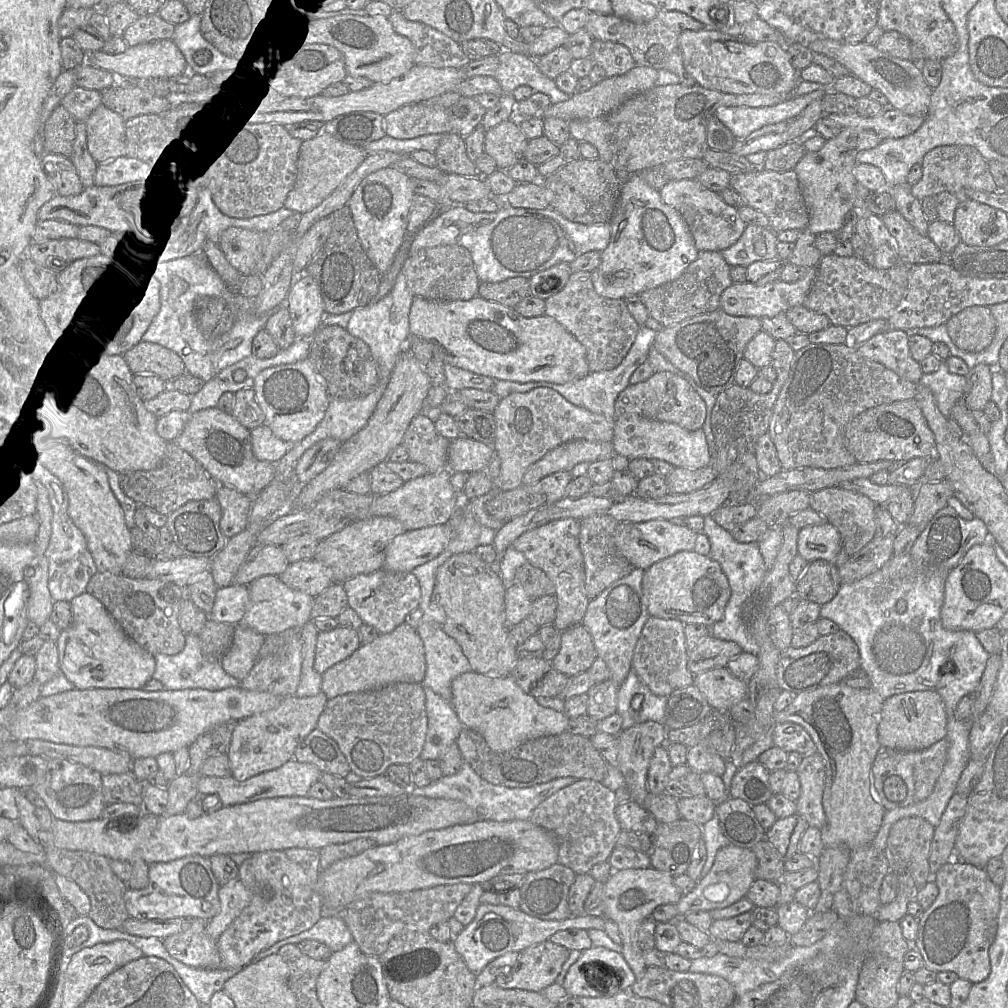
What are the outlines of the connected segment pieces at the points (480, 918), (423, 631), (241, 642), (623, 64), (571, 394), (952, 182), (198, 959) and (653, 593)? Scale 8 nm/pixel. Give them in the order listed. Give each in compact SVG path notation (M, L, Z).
M480 904L473 920L453 937L452 943L468 969L478 974L492 960L508 953L521 952L527 947L548 940L558 931L570 929L597 929L604 931L606 918L600 913L590 913L564 920L541 920L519 908L504 905Z
M446 547L439 556L412 570L412 573L416 576L421 588L421 597L418 608L422 610L422 618L417 628L417 632L423 641L426 659L426 674L421 684L424 688L431 688L441 698L449 701L450 704L452 700L452 681L461 674L472 671L472 668L458 642L444 632L443 625L445 622L445 611L439 603L433 600L433 590L438 568L451 556L458 553L459 552L455 550L449 551Z
M236 624L233 643L220 660L220 664L225 672L240 682L245 679L258 659L258 653L264 638L263 634L244 624Z
M594 39L590 57L605 70L607 77L622 75L636 67L630 50L611 41Z
M646 325L641 326L628 354L622 363L612 370L590 372L587 376L581 379L569 381L564 384L556 384L546 381L520 383L509 380L496 380L492 392L497 394L502 399L513 393L525 393L535 388L549 387L556 390L566 400L576 406L614 418L615 404L619 395L632 383L632 377L636 369L648 359L649 350L655 342L657 333L658 332L647 327Z
M965 145L940 146L925 154L921 161L922 177L911 186L911 192L915 198L922 200L925 197L937 196L941 192L949 192L957 197L959 201L970 200L968 198L972 191L995 192L998 191L995 181L989 171L988 161L973 147Z
M192 919L185 931L163 940L169 954L183 964L195 968L221 969L221 956L216 940L206 934L208 921Z
M694 550L678 552L644 570L642 591L650 616L706 626L720 620L731 594L728 579L719 563Z

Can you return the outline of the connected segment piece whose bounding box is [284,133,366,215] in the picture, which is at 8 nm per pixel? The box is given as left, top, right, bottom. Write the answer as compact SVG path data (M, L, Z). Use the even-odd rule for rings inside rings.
M320 133L302 141L297 160L297 178L287 195L284 207L293 214L305 214L320 205L365 158L364 148L343 143L331 135Z

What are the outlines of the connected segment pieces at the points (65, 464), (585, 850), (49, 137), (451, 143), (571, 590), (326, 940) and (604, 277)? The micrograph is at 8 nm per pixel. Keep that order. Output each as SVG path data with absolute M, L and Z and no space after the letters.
M42 439L32 448L39 463L60 484L67 501L67 513L83 533L97 570L121 573L132 551L130 532L103 466L77 453L60 439Z
M577 779L543 801L532 812L529 820L554 836L558 843L558 863L579 875L589 873L594 865L607 861L616 846L616 840L622 830L615 814L616 806L615 792L603 783L592 779Z
M59 105L45 125L44 149L47 154L58 154L70 159L76 137L76 121Z
M456 132L445 133L434 154L436 166L445 174L479 175L475 162L467 156L464 137Z
M563 518L548 522L520 535L512 547L521 552L527 562L541 569L551 579L557 598L553 625L558 632L582 622L590 601L585 590L583 556L579 547L580 521Z
M325 913L309 930L289 937L288 940L285 941L285 945L297 945L306 939L324 943L332 953L343 949L353 941L352 934L343 918L341 915L335 913Z
M640 173L631 174L623 183L621 191L621 203L616 217L611 224L611 237L607 248L602 251L602 259L600 265L592 272L592 282L595 291L608 298L628 298L635 294L642 294L652 288L659 287L668 282L677 279L689 266L695 261L699 255L699 250L695 247L693 238L688 230L687 225L683 221L680 213L673 207L667 205L662 200L660 191L651 187L642 177Z

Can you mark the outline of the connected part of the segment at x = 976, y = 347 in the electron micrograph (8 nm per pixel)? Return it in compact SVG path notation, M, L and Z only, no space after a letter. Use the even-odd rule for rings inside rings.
M988 306L967 307L953 315L945 325L952 342L967 352L982 351L996 333L996 321Z

